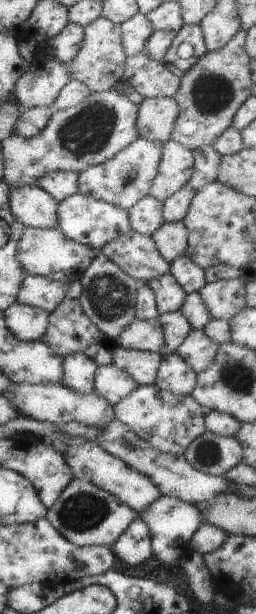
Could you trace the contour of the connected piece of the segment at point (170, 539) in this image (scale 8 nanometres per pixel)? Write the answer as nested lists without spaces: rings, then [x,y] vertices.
[[[160,496],[153,501],[153,505],[150,504],[136,513],[136,518],[142,520],[148,528],[153,555],[165,567],[175,569],[177,562],[189,553],[189,539],[192,537],[193,531],[203,523],[199,511],[200,509],[195,504]]]

